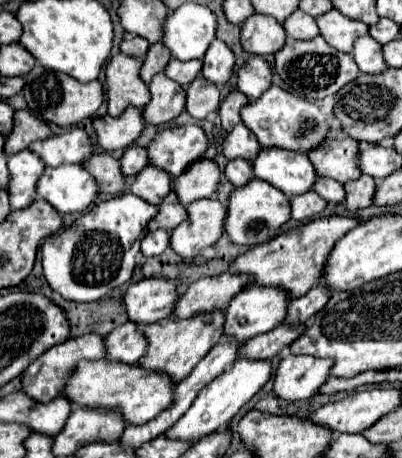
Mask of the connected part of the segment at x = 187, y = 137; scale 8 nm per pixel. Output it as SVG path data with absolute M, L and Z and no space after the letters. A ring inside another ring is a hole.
M196 125L164 129L148 145L148 163L178 177L190 163L204 155L206 145L206 135Z

